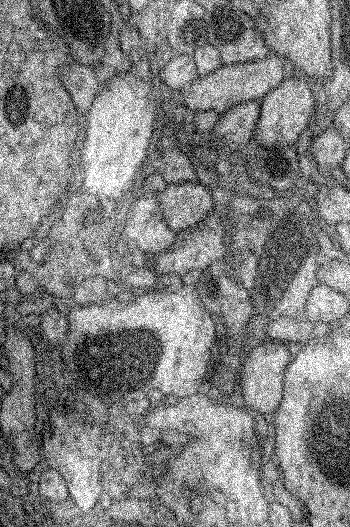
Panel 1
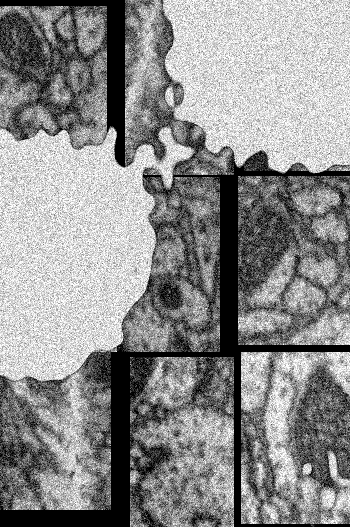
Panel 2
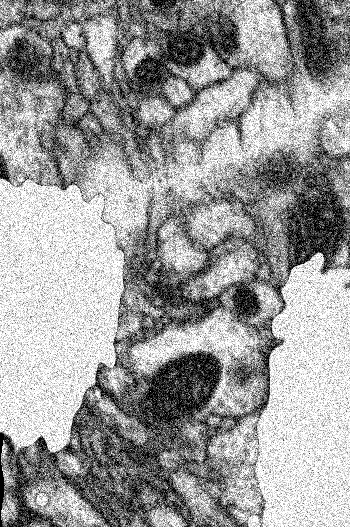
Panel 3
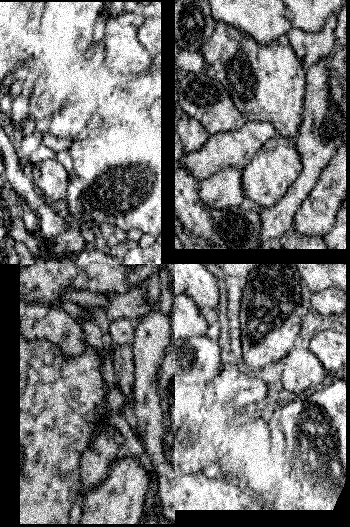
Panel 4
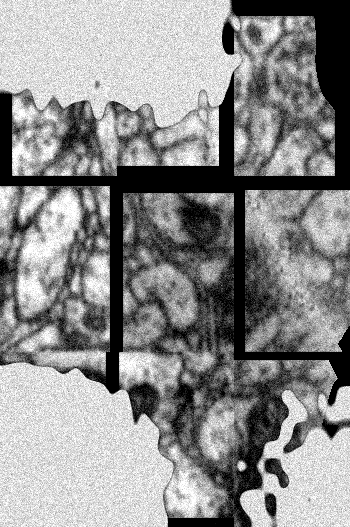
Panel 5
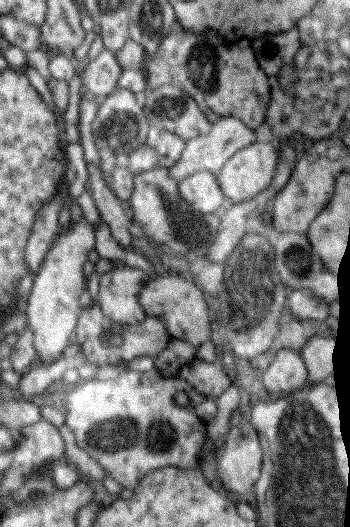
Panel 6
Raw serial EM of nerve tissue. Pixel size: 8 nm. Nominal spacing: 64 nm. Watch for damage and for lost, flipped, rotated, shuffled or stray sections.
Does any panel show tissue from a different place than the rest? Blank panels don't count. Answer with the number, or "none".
none

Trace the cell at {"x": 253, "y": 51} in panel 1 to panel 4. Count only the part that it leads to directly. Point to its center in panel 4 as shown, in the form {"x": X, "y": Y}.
{"x": 202, "y": 98}

